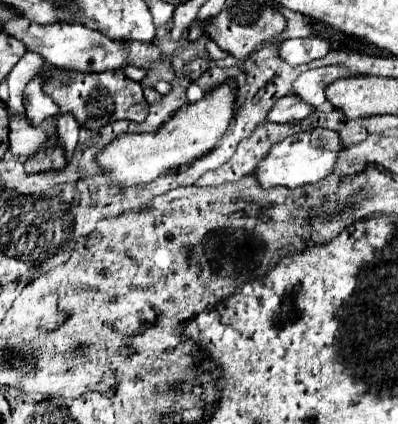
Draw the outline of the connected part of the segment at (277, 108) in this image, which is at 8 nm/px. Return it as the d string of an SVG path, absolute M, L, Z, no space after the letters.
M288 94L274 104L274 108L268 114L268 120L278 122L278 124L286 124L292 120L304 120L304 118L312 116L314 112L316 112L314 106L300 100L296 94Z

